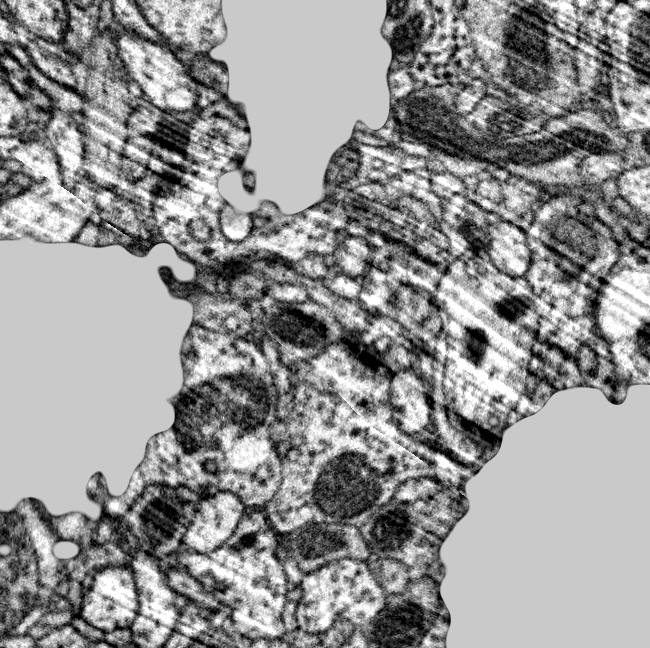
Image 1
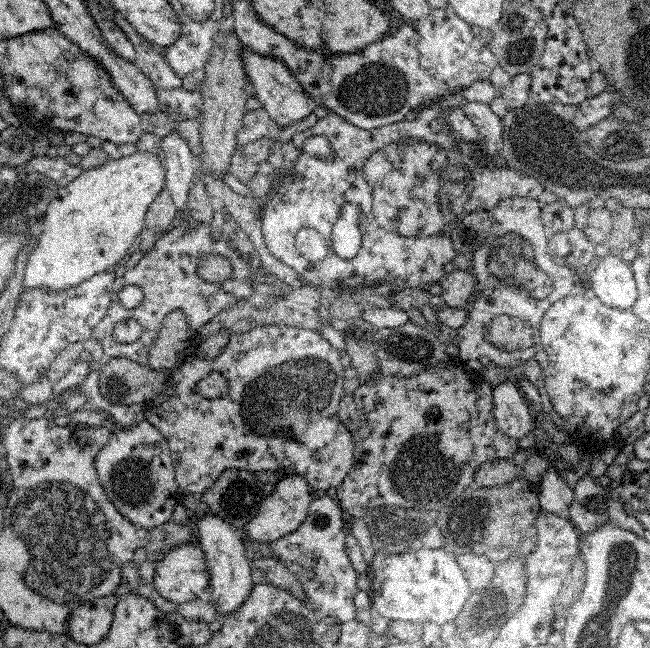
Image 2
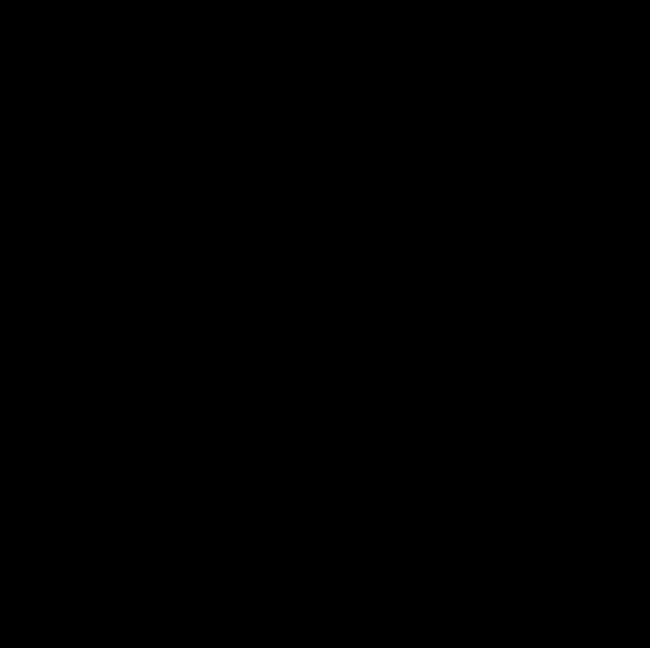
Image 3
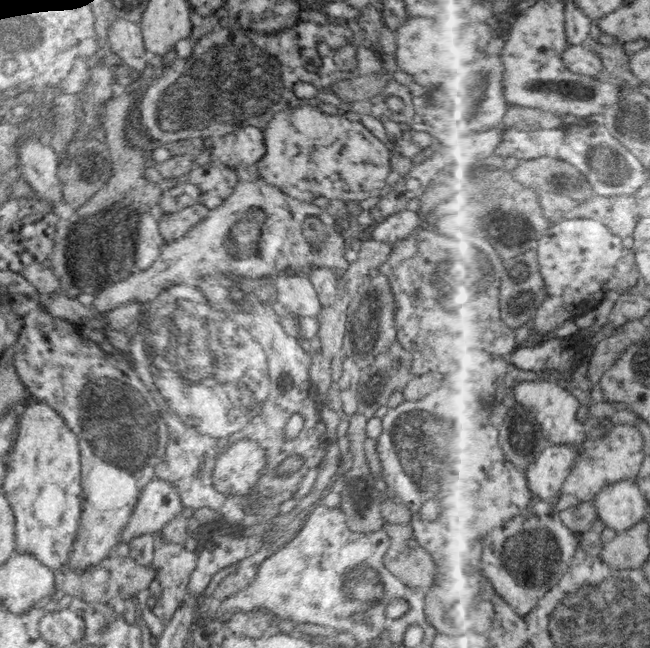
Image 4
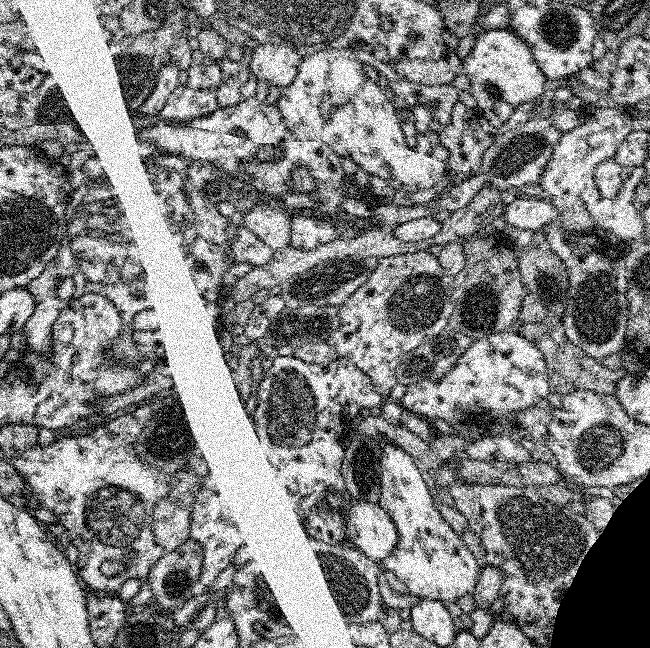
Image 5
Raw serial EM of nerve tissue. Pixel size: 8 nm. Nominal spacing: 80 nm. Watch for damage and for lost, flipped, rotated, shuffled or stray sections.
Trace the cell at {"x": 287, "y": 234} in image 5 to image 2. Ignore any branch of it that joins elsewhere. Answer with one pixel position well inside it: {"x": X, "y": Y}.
{"x": 457, "y": 291}

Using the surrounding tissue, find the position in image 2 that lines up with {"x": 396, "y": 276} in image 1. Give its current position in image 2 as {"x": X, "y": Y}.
{"x": 497, "y": 307}

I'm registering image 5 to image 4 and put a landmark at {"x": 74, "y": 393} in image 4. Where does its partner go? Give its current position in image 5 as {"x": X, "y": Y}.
{"x": 0, "y": 198}

